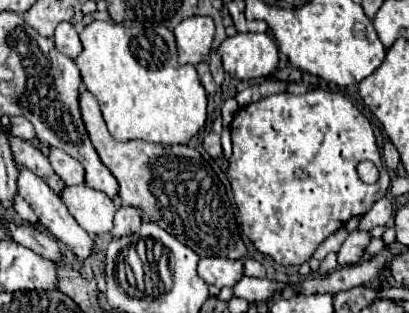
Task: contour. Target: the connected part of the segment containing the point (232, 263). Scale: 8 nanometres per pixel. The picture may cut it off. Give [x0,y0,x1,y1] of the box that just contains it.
[198,257,244,287]

